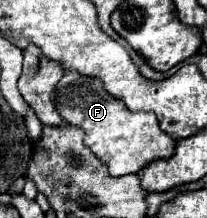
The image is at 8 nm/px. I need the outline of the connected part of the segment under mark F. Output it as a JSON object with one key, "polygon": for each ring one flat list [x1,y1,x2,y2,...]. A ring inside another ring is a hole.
{"polygon":[[66,71,52,91,52,103,66,123,84,129,84,145,90,147,90,151,114,177,138,173,152,159,170,157,174,151,174,139,158,127,156,115,128,111,120,99,104,91,98,79,82,77,76,71]]}

